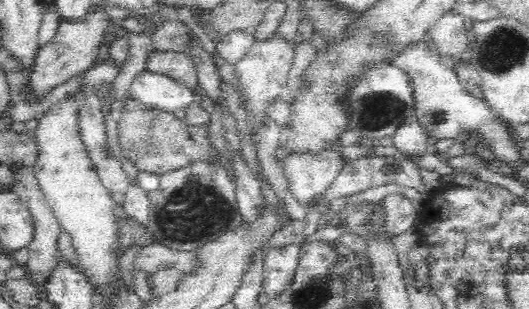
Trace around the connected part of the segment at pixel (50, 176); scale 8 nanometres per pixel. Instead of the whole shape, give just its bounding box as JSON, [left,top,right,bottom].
[34,92,119,290]

